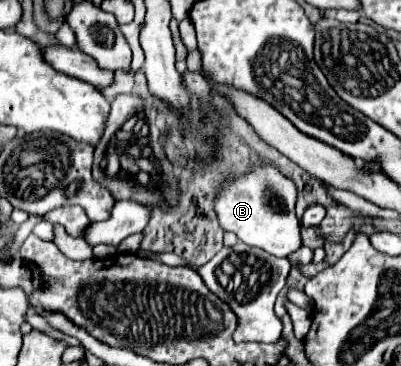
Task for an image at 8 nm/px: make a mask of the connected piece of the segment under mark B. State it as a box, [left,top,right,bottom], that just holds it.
[216,167,302,257]

